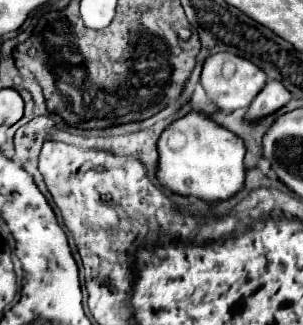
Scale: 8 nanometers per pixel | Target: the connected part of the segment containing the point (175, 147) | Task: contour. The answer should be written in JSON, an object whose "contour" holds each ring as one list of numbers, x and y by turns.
{"contour":[[191,110,173,120,157,140,159,148,159,182,171,192,195,196,207,202,227,200,243,188,245,182,245,144,239,136,211,120,205,112]]}

